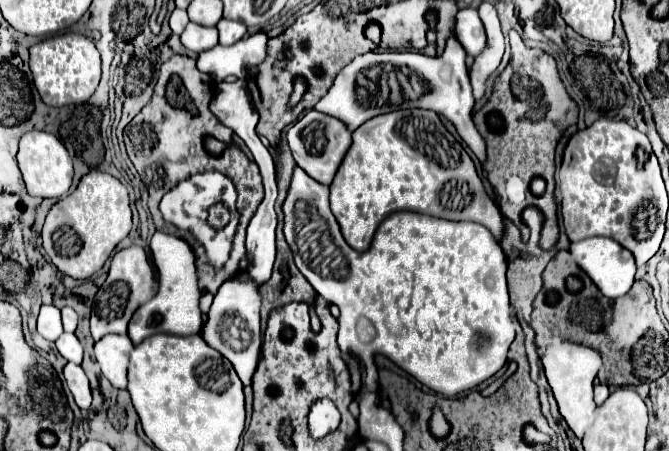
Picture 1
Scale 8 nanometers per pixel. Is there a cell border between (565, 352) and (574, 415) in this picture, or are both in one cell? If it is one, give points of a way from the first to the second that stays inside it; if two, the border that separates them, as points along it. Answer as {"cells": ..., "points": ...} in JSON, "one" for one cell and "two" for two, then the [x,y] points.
{"cells":"one","points":[[572,384]]}

